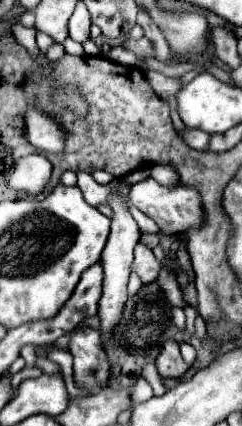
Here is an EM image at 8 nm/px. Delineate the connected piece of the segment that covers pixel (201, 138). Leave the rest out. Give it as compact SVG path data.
M186 128L184 134L182 134L182 138L186 140L186 144L188 144L190 148L194 148L194 150L204 150L204 148L208 148L210 134L208 134L208 132L202 132L202 130L190 130L190 128Z

